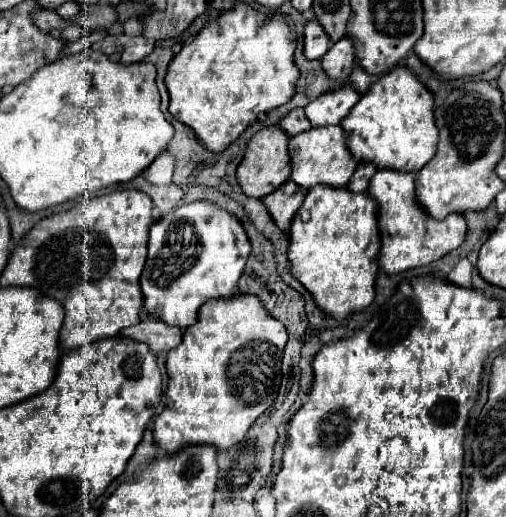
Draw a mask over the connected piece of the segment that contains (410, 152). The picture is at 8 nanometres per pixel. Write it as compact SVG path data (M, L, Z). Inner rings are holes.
M396 66L388 74L384 74L378 82L374 82L362 100L350 110L350 114L342 120L342 128L346 130L346 144L350 154L360 162L374 162L378 168L392 168L402 172L418 172L422 166L430 162L436 152L438 128L434 124L434 94L412 74L406 66Z

